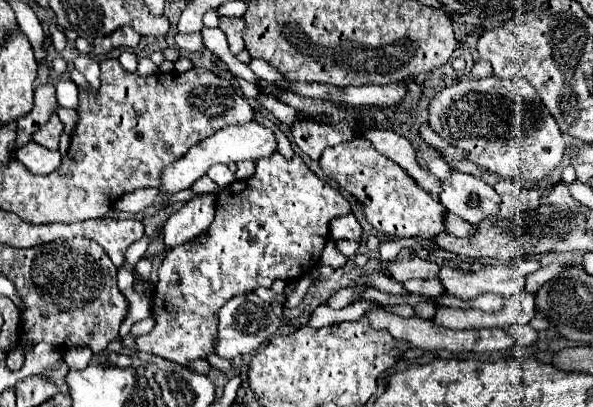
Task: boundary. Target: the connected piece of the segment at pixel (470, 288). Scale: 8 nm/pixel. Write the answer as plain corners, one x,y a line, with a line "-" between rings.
440,264
440,280
446,294
454,294
464,300
472,300
484,292
508,298
522,292
526,286
526,274
508,264
492,264
470,274
462,274
448,264

